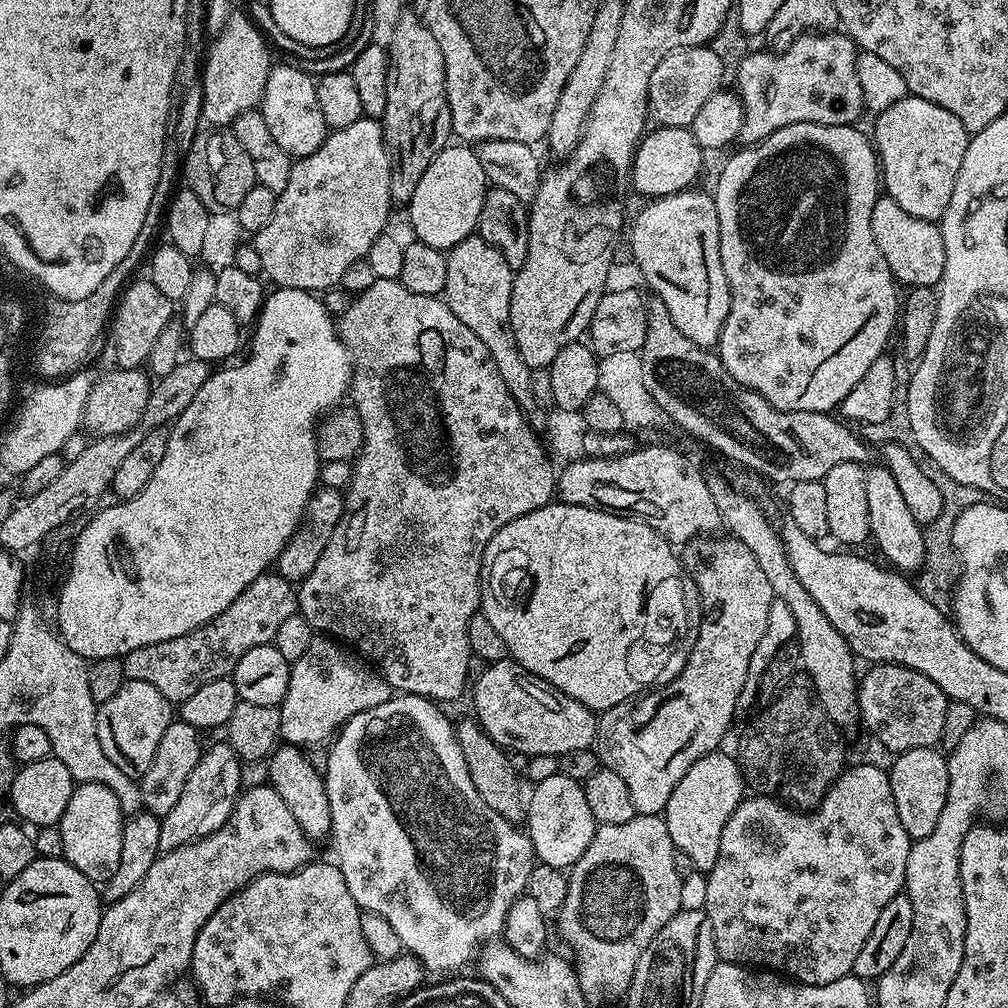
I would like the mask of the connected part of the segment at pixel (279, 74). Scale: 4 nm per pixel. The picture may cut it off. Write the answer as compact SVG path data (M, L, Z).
M273 63L268 75L268 89L264 91L258 111L266 118L266 127L274 142L278 142L278 146L282 146L282 150L286 150L286 154L293 158L314 154L330 131L318 110L316 80L292 64Z

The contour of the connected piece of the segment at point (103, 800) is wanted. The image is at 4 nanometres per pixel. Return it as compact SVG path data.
M77 784L58 825L62 834L63 859L86 874L88 880L107 882L114 870L118 870L125 819L114 790L106 790L101 784Z

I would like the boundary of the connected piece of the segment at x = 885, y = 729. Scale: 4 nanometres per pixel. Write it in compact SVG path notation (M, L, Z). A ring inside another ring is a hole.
M872 664L865 676L858 680L858 695L860 697L860 719L863 727L872 731L872 736L884 748L889 748L892 754L899 754L915 748L936 748L942 738L942 726L946 723L946 710L949 698L944 691L926 674L918 674L918 670L910 670L901 664Z

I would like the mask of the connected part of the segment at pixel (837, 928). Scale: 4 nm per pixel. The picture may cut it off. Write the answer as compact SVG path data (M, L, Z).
M865 762L858 770L846 770L846 774L837 777L814 810L797 810L771 795L749 795L740 801L734 814L730 814L730 822L726 822L726 830L722 830L718 862L714 862L714 870L706 874L706 900L703 912L707 914L712 927L717 957L725 964L742 964L755 966L760 970L771 970L801 984L838 982L838 978L851 976L854 961L858 959L858 953L866 943L866 938L870 938L870 930L874 930L878 914L882 914L890 898L901 895L906 874L906 858L912 845L913 841L906 834L906 830L902 830L902 822L898 819L888 772L875 768L871 762Z

